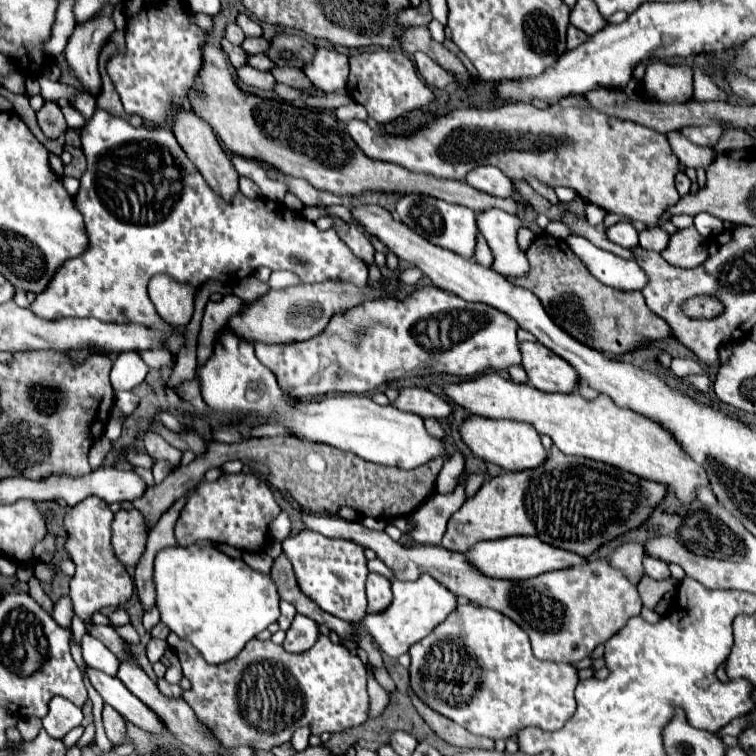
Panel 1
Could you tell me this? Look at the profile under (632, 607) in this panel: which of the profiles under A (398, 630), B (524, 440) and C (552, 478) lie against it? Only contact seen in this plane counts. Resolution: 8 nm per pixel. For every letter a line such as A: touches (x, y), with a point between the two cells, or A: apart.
A: touches (434, 577)
B: apart
C: touches (450, 550)

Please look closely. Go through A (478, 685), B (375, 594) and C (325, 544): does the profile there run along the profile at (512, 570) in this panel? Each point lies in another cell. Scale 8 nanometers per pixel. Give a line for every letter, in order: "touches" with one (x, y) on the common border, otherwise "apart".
A: apart
B: apart
C: apart

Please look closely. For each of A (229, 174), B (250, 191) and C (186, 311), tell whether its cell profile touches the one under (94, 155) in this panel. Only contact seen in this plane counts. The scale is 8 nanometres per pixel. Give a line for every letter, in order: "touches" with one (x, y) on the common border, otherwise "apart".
A: touches (200, 171)
B: touches (248, 197)
C: touches (174, 279)

